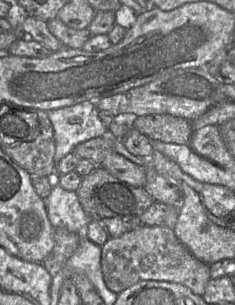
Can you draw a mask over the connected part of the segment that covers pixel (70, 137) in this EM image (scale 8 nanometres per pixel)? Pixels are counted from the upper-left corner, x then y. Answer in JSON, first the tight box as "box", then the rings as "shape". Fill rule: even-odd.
{"box":[46,101,114,165],"shape":[[[92,101],[46,112],[54,131],[55,165],[72,152],[76,145],[107,135],[114,119],[110,113],[99,111],[96,103]]]}

